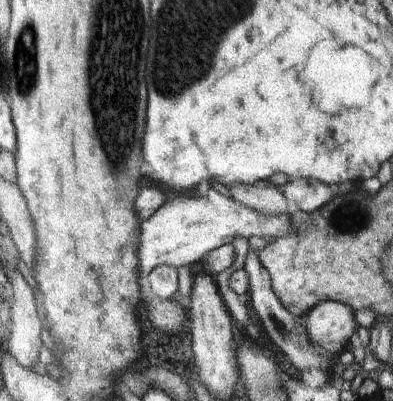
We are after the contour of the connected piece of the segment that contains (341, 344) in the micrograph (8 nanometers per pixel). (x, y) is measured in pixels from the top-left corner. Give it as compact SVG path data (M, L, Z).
M334 301L319 302L302 318L309 341L329 355L349 348L350 337L358 328L354 312L345 304Z

